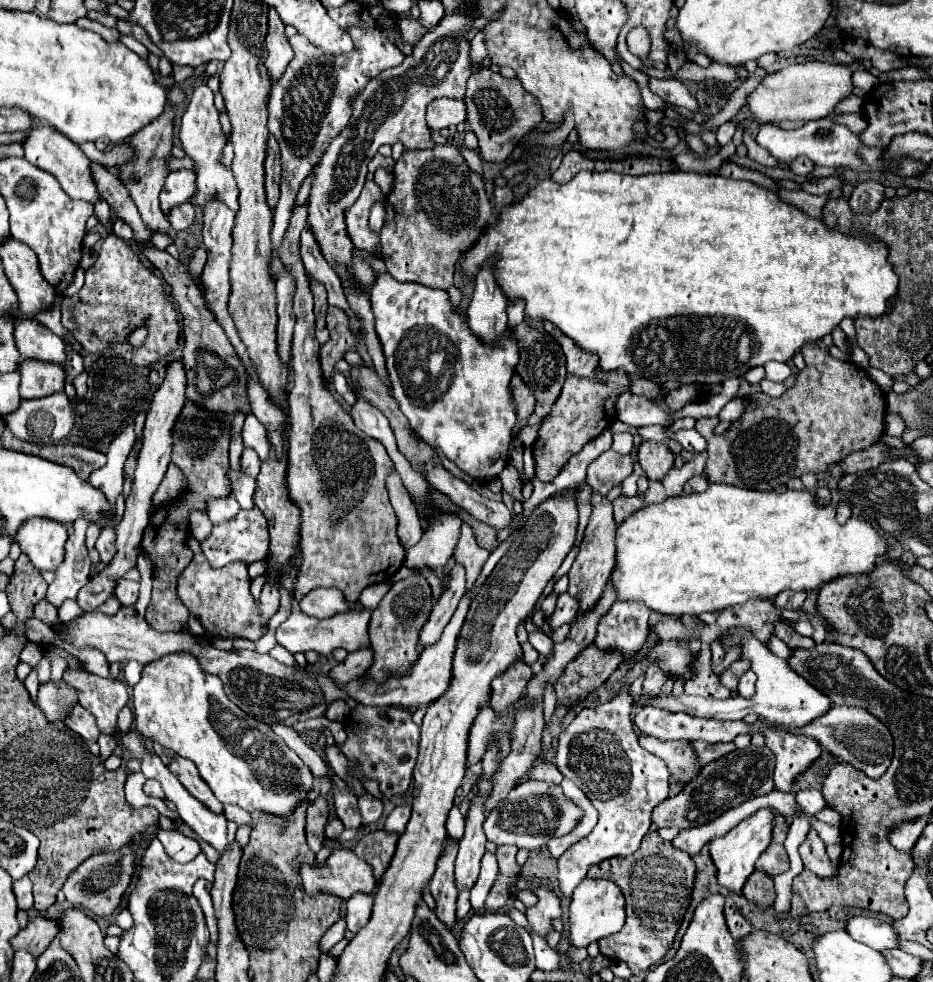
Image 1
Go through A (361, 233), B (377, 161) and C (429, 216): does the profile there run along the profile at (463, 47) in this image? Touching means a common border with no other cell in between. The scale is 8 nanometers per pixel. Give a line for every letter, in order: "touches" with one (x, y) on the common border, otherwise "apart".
A: touches (346, 212)
B: touches (369, 161)
C: touches (420, 150)

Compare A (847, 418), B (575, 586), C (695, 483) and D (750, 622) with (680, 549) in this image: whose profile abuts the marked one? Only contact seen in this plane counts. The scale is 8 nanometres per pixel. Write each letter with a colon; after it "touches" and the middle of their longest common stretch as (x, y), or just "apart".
A: touches (742, 487)
B: touches (615, 550)
C: touches (697, 492)
D: touches (744, 603)

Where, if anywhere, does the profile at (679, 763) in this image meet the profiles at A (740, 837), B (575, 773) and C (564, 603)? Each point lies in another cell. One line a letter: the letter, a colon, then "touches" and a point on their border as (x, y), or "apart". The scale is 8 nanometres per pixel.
A: apart
B: touches (656, 757)
C: apart

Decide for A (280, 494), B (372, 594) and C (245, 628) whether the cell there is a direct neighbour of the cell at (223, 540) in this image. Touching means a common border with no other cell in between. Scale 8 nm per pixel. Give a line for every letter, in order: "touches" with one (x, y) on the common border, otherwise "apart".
A: touches (269, 528)
B: apart
C: touches (223, 565)

